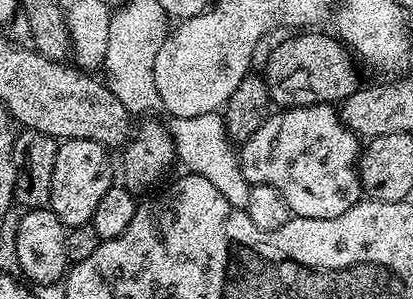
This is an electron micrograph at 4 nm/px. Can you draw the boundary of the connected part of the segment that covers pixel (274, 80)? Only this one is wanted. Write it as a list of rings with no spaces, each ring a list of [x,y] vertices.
[[[315,29],[292,35],[295,35],[292,39],[283,39],[272,49],[267,68],[261,71],[276,108],[308,107],[314,103],[338,105],[359,88],[360,68],[356,56],[346,43],[339,42],[334,34],[320,33]]]

